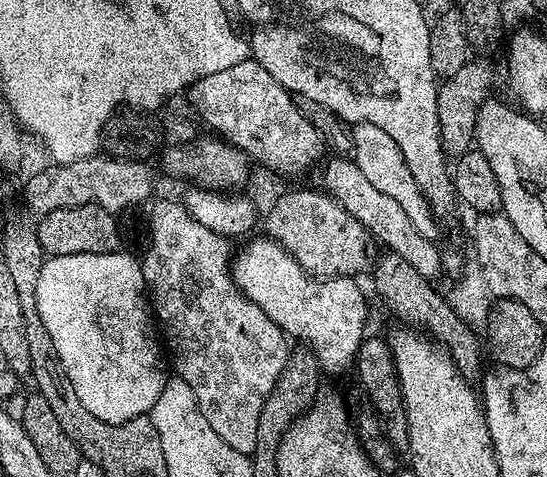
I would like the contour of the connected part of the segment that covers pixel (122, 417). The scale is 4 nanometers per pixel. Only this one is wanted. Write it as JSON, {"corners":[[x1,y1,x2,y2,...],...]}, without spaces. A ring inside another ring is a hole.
{"corners":[[122,253,47,257,40,268,40,280,36,280,38,315,40,320,44,320,44,328,48,328,48,336,52,336,52,345,56,348,56,356,60,356,60,364,68,376,68,380,72,380,72,388,76,388,76,397,79,398,80,404,84,404,84,408,88,408,88,412,92,412,92,416,96,416,96,420,104,420,108,424,124,424,133,418,149,415,156,404,156,400,160,400,160,392,164,392,168,381,168,366,164,361,164,350,160,345,155,323,152,321,146,281,142,275,142,263,137,257,133,258,130,254]]}

